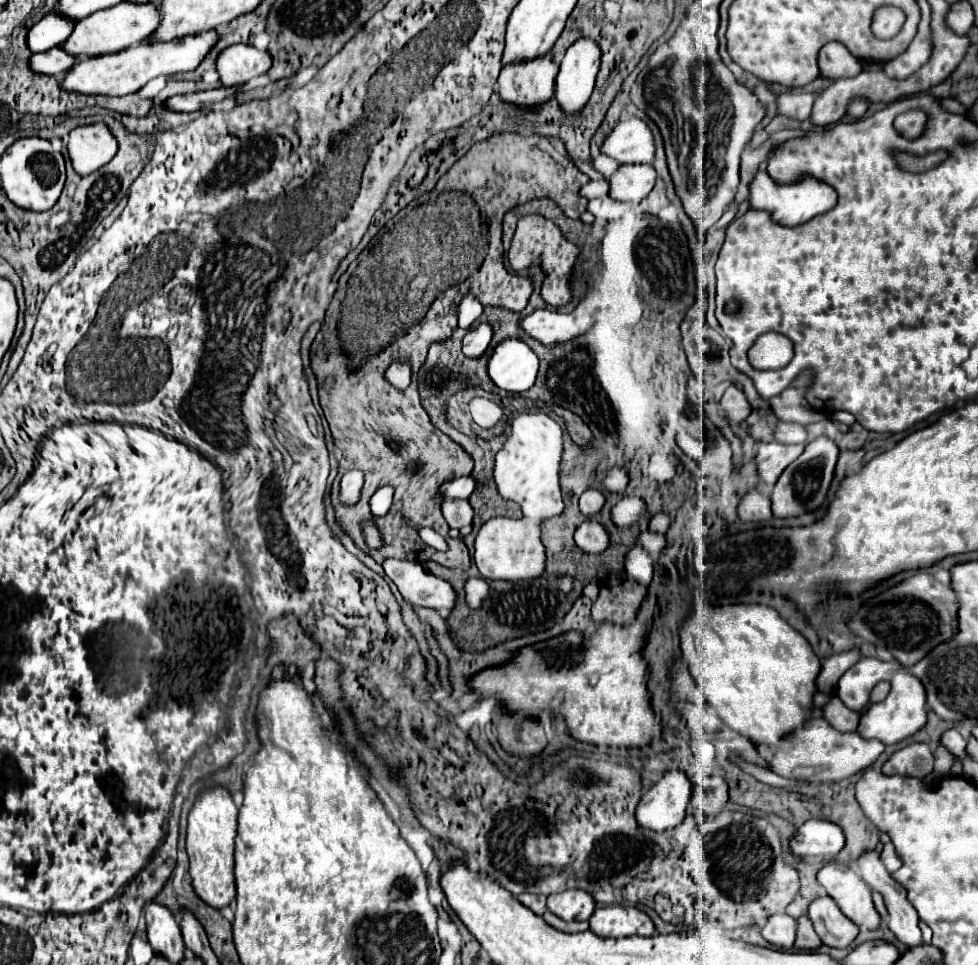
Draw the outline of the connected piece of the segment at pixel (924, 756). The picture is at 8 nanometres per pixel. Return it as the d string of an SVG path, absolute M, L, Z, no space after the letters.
M914 743L896 751L882 767L886 775L906 775L906 777L926 777L934 771L934 753L926 743Z

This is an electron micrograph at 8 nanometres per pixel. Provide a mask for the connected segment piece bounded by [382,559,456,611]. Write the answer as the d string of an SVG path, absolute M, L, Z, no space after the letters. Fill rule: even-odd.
M386 559L382 567L408 603L438 611L450 611L454 607L456 595L452 585L442 579L434 579L420 563Z

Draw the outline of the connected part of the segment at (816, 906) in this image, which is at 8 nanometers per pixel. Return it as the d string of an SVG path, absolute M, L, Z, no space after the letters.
M830 897L814 899L808 907L808 917L822 943L828 947L844 949L858 935L858 927L838 909L838 905L834 905Z

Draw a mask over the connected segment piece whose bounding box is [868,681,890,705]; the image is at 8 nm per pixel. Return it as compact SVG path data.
M886 681L878 683L871 692L871 701L868 705L883 701L890 691L890 684Z

